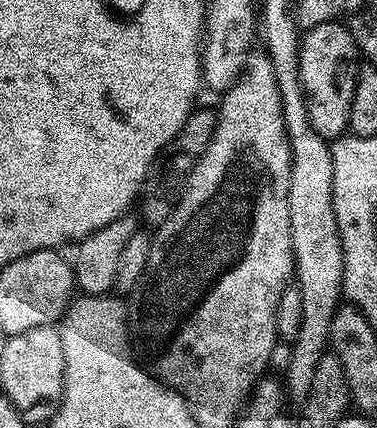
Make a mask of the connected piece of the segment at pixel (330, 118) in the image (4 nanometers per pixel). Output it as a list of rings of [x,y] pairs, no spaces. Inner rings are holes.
[[[340,21],[324,22],[302,33],[299,80],[305,93],[307,116],[311,120],[311,128],[326,140],[342,137],[349,129],[349,113],[361,67],[359,51],[348,25]]]

